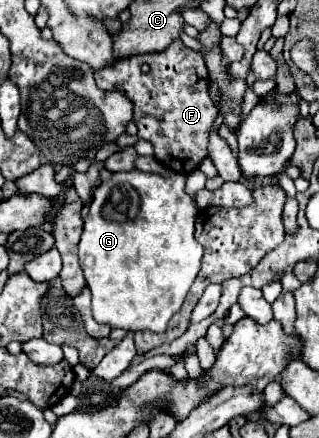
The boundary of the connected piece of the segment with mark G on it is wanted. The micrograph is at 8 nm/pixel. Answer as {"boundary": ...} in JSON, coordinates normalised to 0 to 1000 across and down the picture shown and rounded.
{"boundary":[[[433,386],[357,395],[326,413],[282,463],[282,486],[263,500],[263,532],[251,546],[251,605],[288,664],[288,715],[313,742],[389,756],[483,756],[514,760],[527,733],[564,710],[639,582],[633,559],[608,546],[614,468],[577,432],[583,404],[508,404]]]}

